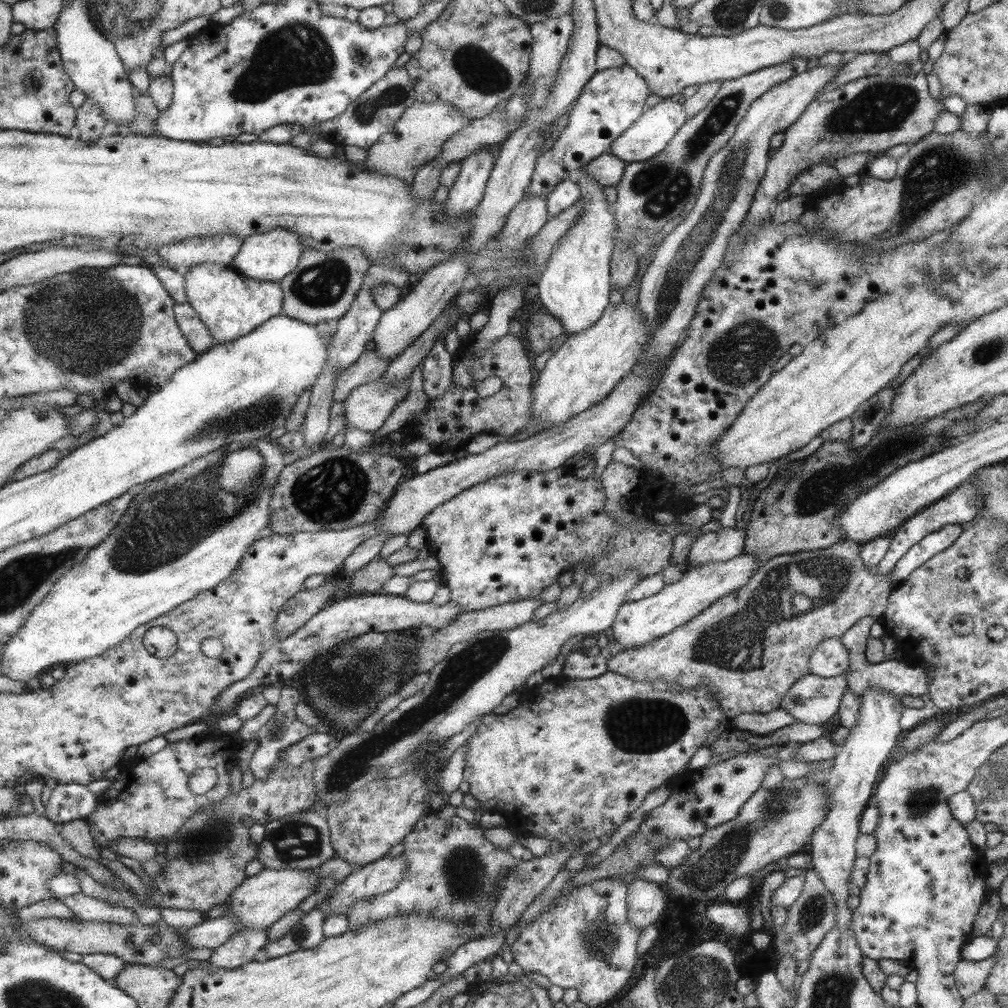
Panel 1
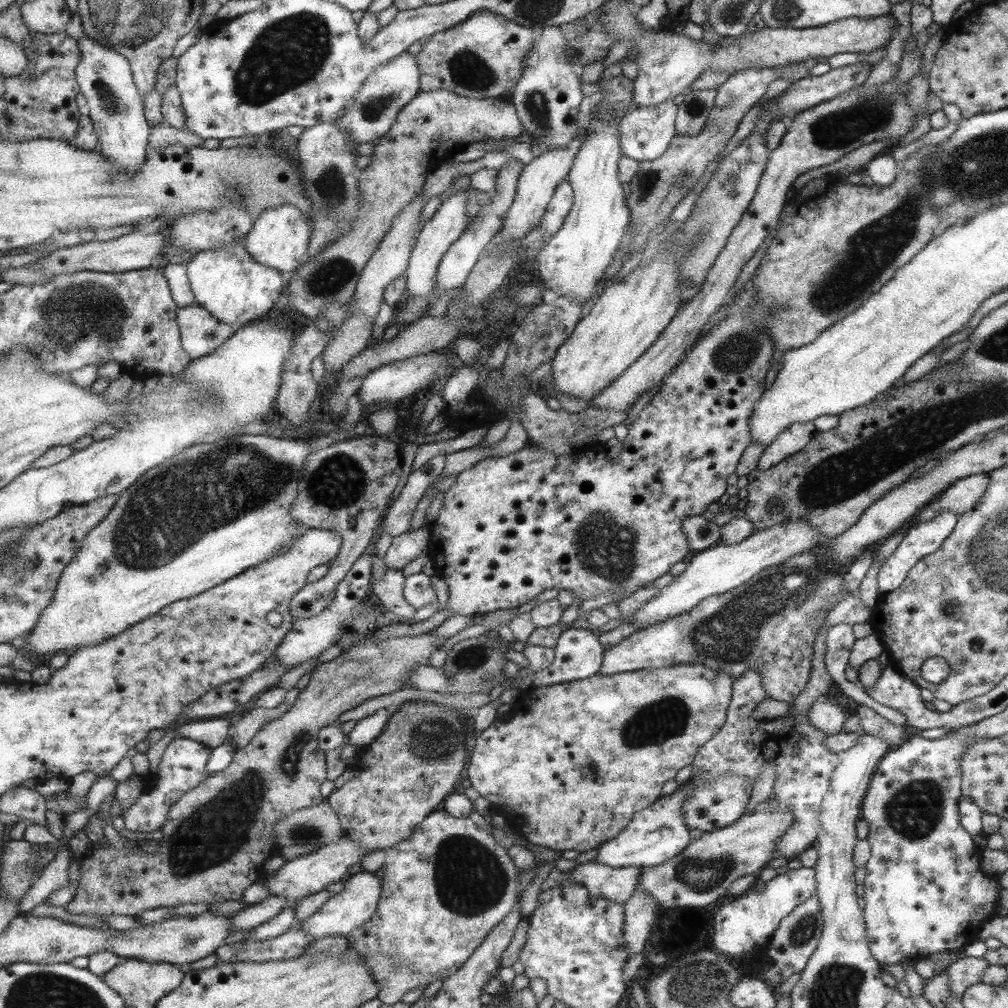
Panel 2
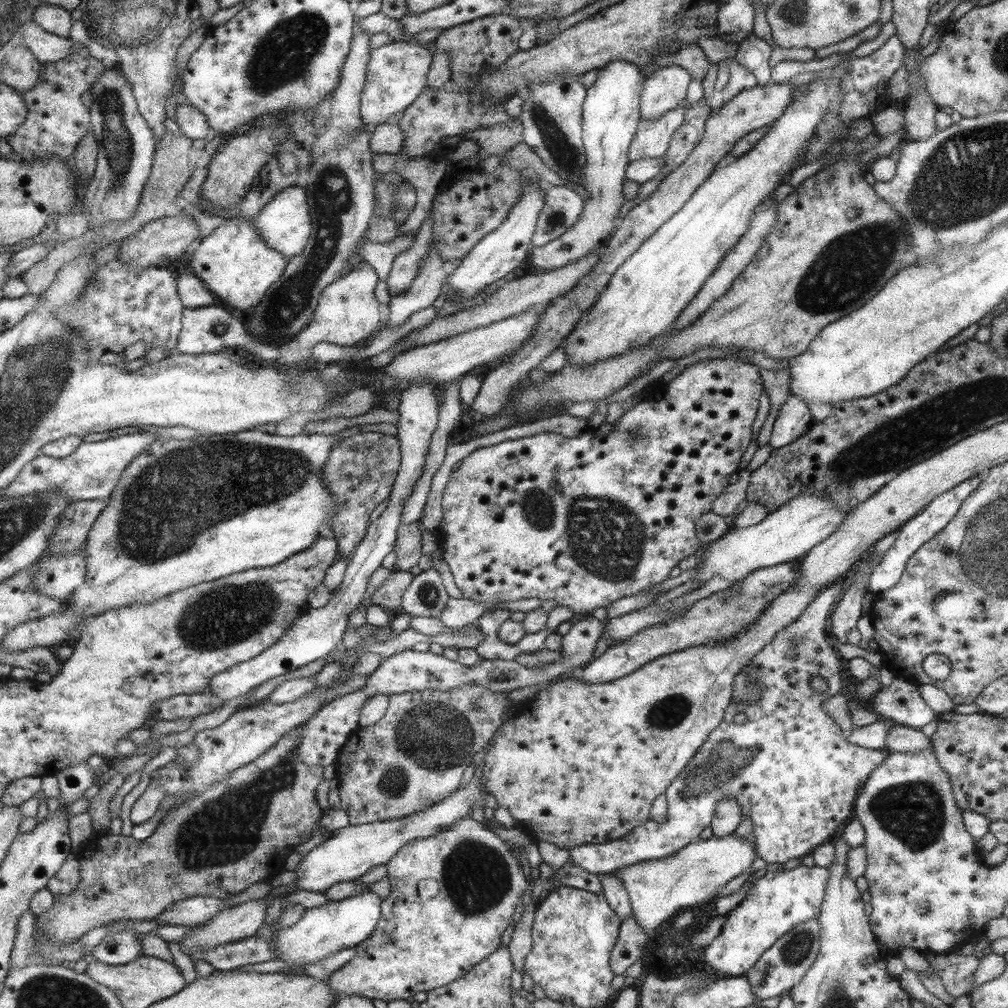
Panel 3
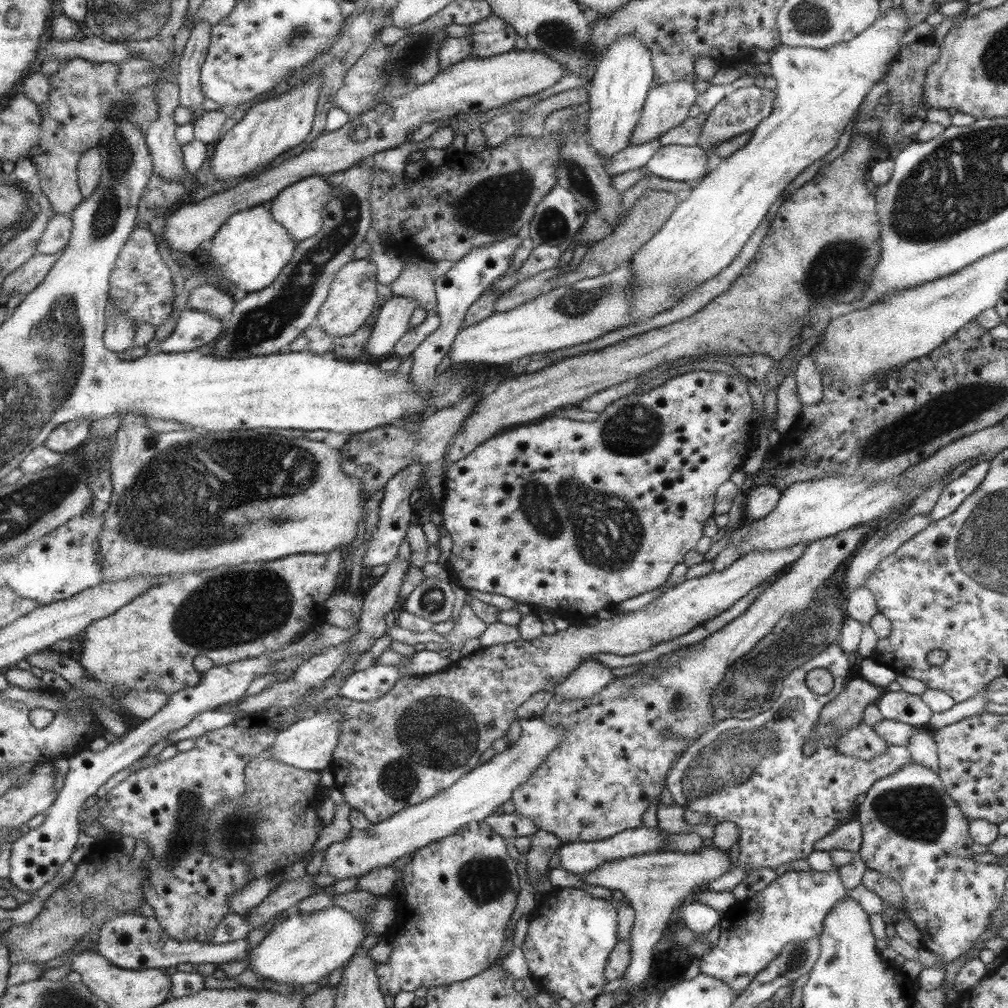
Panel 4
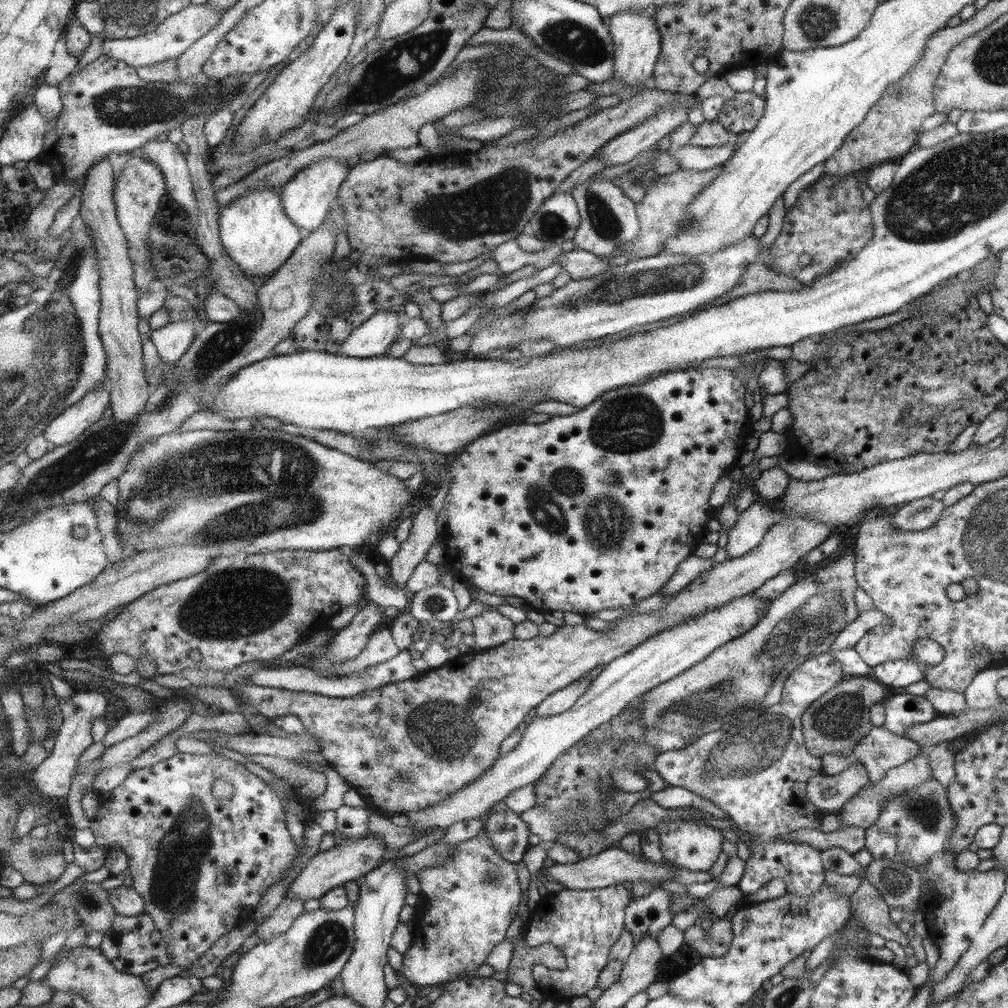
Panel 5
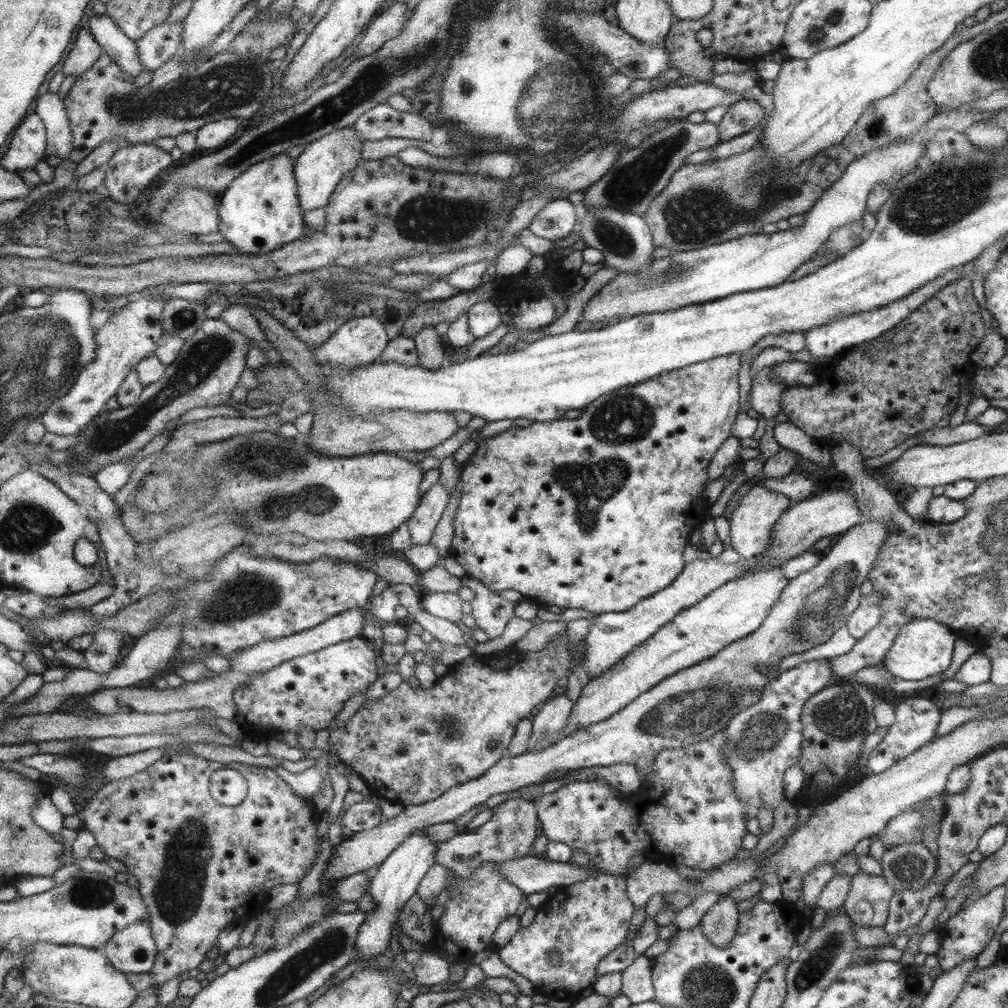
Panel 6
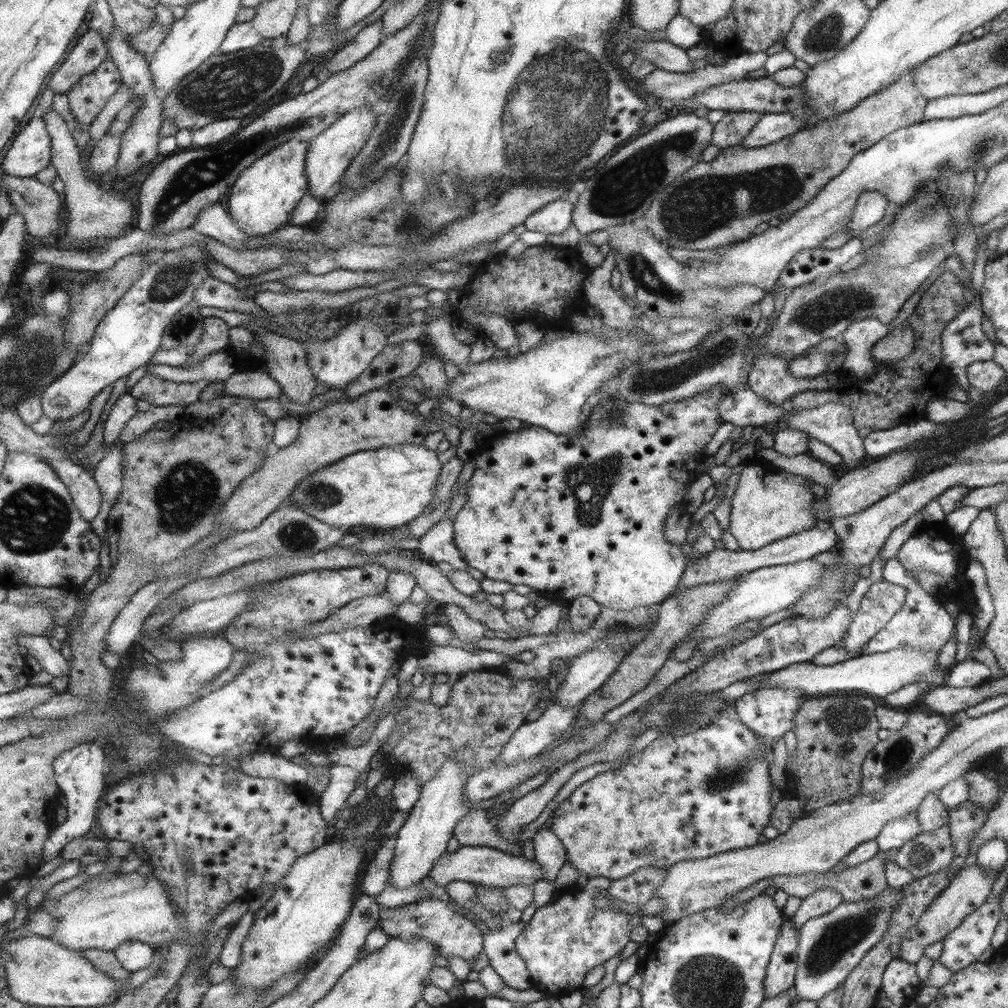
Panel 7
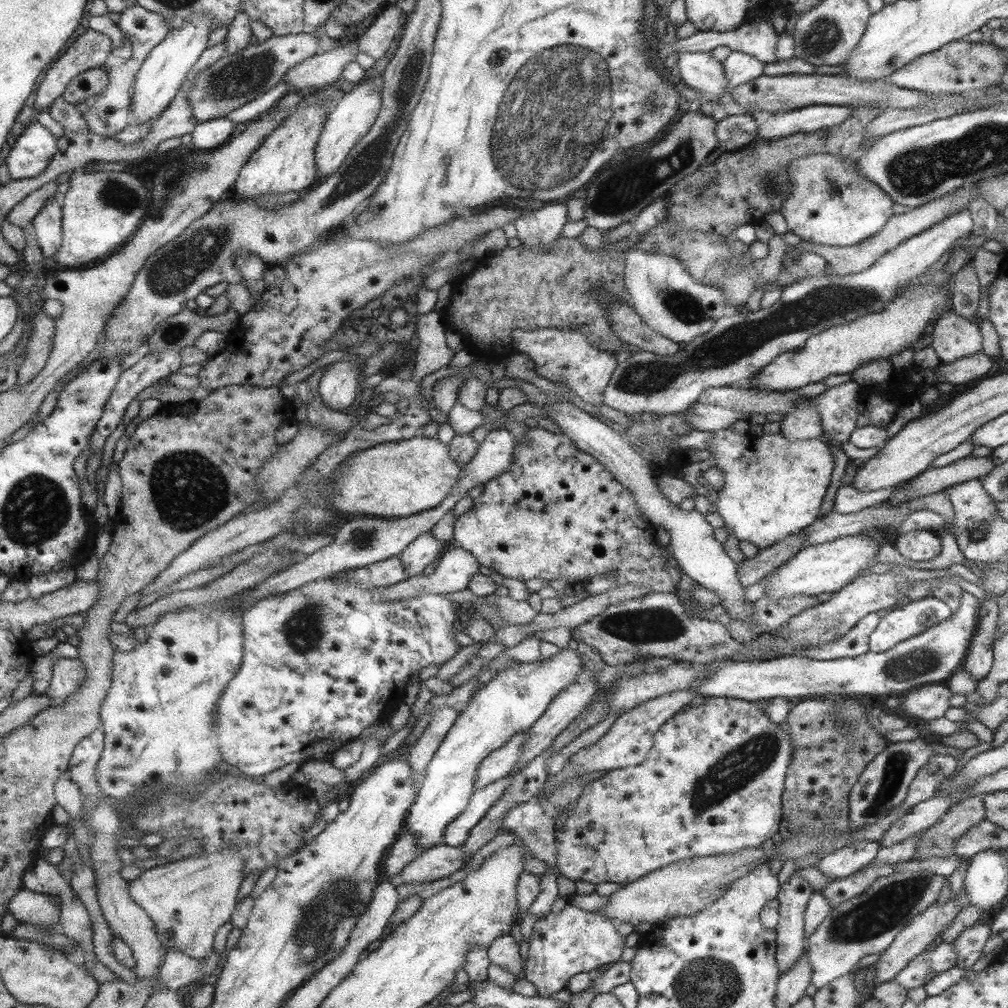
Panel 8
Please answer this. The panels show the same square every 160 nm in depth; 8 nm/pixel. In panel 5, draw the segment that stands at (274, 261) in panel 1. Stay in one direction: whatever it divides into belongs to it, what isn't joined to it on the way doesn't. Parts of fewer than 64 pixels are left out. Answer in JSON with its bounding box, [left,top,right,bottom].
[281,158,351,234]

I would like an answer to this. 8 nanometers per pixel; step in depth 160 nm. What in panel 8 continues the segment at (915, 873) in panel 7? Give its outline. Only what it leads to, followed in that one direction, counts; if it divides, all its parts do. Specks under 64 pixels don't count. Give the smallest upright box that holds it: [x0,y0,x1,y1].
[914,794,984,859]

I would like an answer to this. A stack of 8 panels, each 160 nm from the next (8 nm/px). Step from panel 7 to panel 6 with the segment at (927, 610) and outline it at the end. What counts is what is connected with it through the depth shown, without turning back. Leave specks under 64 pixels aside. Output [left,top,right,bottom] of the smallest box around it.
[882,617,957,680]

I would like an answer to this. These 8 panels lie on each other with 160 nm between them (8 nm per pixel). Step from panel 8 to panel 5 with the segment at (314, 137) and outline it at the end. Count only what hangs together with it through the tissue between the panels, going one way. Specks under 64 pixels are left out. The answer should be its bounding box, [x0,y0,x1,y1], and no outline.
[220,188,305,277]

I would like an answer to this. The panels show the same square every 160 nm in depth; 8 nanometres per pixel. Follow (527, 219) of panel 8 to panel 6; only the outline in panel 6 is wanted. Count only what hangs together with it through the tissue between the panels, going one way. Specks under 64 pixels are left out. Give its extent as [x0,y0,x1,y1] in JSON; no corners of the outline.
[526,198,575,242]

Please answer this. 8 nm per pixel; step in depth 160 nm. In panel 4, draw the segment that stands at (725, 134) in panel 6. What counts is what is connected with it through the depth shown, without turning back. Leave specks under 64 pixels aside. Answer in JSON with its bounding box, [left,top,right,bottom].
[698,85,775,150]

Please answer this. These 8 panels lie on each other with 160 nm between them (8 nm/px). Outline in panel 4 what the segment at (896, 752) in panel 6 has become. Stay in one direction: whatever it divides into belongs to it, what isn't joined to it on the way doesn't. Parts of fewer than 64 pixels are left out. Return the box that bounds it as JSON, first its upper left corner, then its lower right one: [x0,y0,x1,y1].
[874,690,932,727]

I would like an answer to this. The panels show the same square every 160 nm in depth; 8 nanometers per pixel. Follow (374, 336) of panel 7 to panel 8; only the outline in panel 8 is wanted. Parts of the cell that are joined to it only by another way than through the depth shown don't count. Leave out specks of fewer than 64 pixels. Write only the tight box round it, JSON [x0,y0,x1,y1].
[319,357,361,413]

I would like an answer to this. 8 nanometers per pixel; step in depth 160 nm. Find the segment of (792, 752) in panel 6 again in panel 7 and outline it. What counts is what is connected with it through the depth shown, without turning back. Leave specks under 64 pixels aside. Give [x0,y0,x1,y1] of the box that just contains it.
[732,688,803,746]

